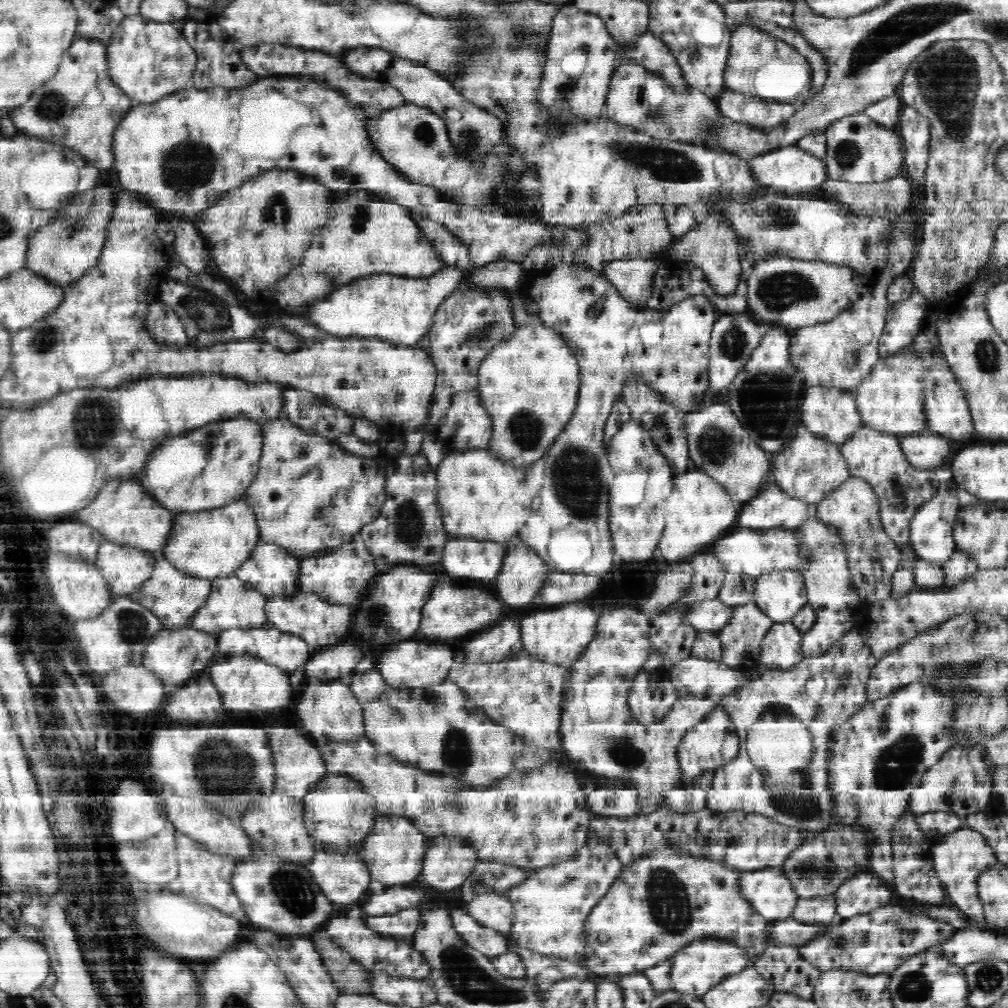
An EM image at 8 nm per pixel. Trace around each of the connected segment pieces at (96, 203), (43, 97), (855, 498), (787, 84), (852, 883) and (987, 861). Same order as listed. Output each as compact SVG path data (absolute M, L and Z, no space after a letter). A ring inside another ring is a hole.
M96 187L76 193L72 200L58 209L48 224L41 226L32 235L25 268L38 273L54 285L68 287L84 276L88 268L98 264L114 207L114 190L110 187Z
M76 38L68 50L64 52L59 67L48 84L44 83L36 94L38 98L28 100L24 106L16 108L9 116L15 127L24 132L27 136L41 137L44 142L61 145L63 148L68 146L75 150L88 164L94 164L96 168L104 170L110 168L115 162L115 156L112 152L112 139L124 115L134 106L132 98L122 92L109 76L107 63L106 45L98 39ZM90 88L98 88L102 102L90 108L86 104L86 94Z
M850 477L834 492L821 500L815 508L815 517L822 524L838 530L848 561L848 571L859 599L869 608L878 600L891 596L894 572L901 564L899 545L886 536L879 513L879 499L875 489L863 477Z
M744 22L730 32L729 57L724 88L760 99L801 105L811 96L811 65L793 46L760 32L753 22Z
M872 872L851 876L832 895L835 897L836 913L840 919L869 914L896 897L892 887Z
M962 826L939 841L932 842L932 850L933 870L942 881L950 902L968 922L972 921L974 925L985 923L982 901L978 896L978 880L988 866L996 864L997 859L992 846L984 839L984 834L968 826Z

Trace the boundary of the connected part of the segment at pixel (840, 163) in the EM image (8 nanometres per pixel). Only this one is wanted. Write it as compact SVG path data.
M864 111L836 120L824 131L827 138L825 165L832 180L866 184L884 182L904 173L903 143L894 128L886 128Z

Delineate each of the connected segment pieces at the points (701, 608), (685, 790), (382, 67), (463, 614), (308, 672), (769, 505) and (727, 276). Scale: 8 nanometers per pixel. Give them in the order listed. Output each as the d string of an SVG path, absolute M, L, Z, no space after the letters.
M716 597L692 603L683 614L683 620L687 621L688 626L698 631L710 631L718 634L718 631L728 624L733 612L734 607L726 606L726 603Z
M707 769L706 774L694 783L695 786L679 786L663 794L670 810L678 814L699 812L708 806L708 790L712 788L714 769Z
M352 48L352 52L344 54L343 64L348 64L352 72L358 72L360 76L366 76L368 80L385 80L384 72L392 63L392 54L382 48Z
M440 578L440 582L436 584L434 592L430 594L422 609L420 630L426 636L436 636L436 638L444 640L444 638L466 634L470 630L492 627L492 624L500 618L500 614L502 614L502 602L498 602L498 599L478 590L478 586L476 588L470 588L470 586L456 588L450 582L450 578Z
M334 644L318 650L305 666L304 678L316 680L332 680L350 678L356 672L356 666L362 660L362 652L348 644Z
M774 483L764 488L758 493L754 500L749 500L744 504L742 512L737 516L736 524L742 528L766 528L766 529L796 529L802 526L810 518L809 504L798 497L792 498L787 492L784 492L778 484Z
M712 215L704 224L694 227L690 232L673 241L669 249L669 258L688 261L701 268L705 278L716 295L733 295L740 282L741 260L739 257L739 240L736 231L720 215Z

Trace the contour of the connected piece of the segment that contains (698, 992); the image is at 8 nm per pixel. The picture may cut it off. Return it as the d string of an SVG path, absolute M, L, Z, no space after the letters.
M694 940L690 944L674 952L668 960L660 961L654 968L646 970L646 976L652 983L652 988L657 993L666 990L687 992L692 996L703 997L710 988L720 984L730 974L742 972L750 960L744 949L732 941L724 940Z

